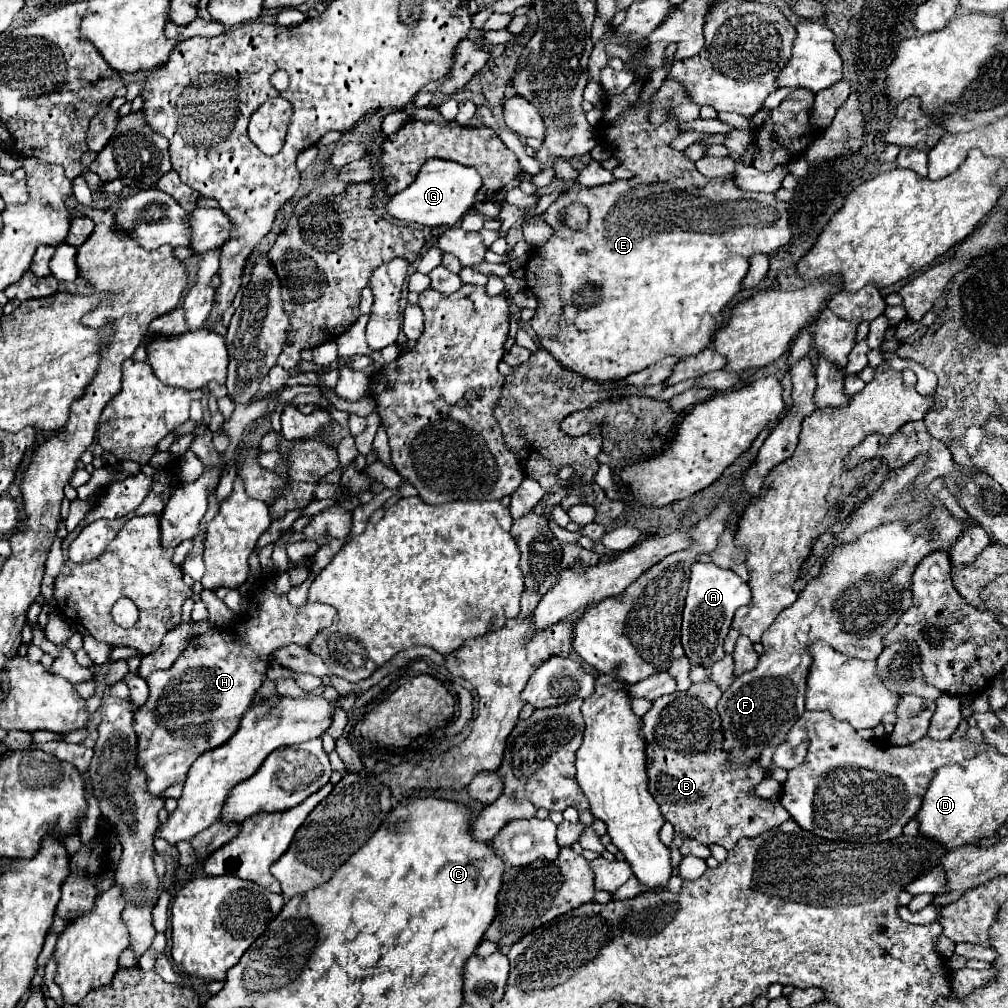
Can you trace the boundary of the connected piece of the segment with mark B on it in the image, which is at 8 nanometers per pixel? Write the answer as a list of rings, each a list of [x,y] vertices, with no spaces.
[[[713,679],[703,683],[693,683],[687,691],[669,693],[653,701],[653,707],[641,719],[641,737],[645,739],[645,755],[647,755],[647,777],[649,791],[657,799],[661,807],[661,815],[665,821],[673,823],[675,833],[683,833],[687,839],[697,839],[703,845],[717,843],[725,849],[731,849],[741,837],[757,837],[763,831],[775,829],[789,819],[789,813],[781,807],[779,801],[765,801],[753,795],[753,787],[765,777],[765,769],[753,761],[741,769],[725,769],[721,767],[721,721],[717,715],[717,699],[721,697],[721,689]]]

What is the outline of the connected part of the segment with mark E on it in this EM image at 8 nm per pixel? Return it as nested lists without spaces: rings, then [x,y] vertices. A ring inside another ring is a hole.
[[[635,67],[635,81],[619,95],[607,95],[605,107],[603,107],[603,127],[605,127],[605,135],[603,139],[607,141],[611,155],[619,161],[621,169],[629,169],[633,171],[631,179],[617,179],[609,185],[599,185],[599,187],[573,187],[567,193],[563,193],[541,217],[543,221],[547,221],[553,227],[553,237],[539,247],[533,255],[531,261],[527,261],[525,265],[525,281],[531,287],[531,291],[537,295],[537,299],[543,303],[535,317],[531,319],[531,325],[535,329],[535,333],[539,335],[539,341],[543,345],[543,349],[547,349],[565,369],[571,369],[587,379],[593,381],[619,381],[625,379],[627,375],[641,371],[653,363],[657,363],[659,359],[667,357],[667,355],[677,355],[677,357],[691,357],[697,355],[699,351],[707,349],[713,341],[715,331],[719,329],[719,321],[717,317],[721,317],[721,311],[727,307],[727,303],[739,293],[741,289],[741,281],[747,275],[749,269],[749,259],[757,253],[763,255],[771,255],[775,253],[779,247],[787,245],[791,239],[791,231],[789,231],[789,203],[785,201],[777,201],[775,193],[755,193],[755,191],[745,191],[737,185],[735,179],[707,179],[703,177],[697,169],[695,163],[683,153],[683,151],[675,151],[671,147],[671,141],[681,133],[677,119],[673,119],[673,115],[669,115],[665,119],[665,123],[655,125],[649,119],[649,111],[653,105],[653,95],[649,99],[641,99],[643,89],[649,83],[649,69],[647,67]],[[571,203],[583,203],[589,209],[589,223],[587,229],[583,231],[575,231],[571,227],[567,227],[563,223],[563,209]]]

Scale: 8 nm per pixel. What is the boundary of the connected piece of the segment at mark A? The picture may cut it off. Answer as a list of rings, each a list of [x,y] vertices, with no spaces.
[[[695,563],[691,567],[691,579],[689,579],[687,599],[685,599],[685,611],[682,613],[681,628],[681,643],[691,665],[709,667],[711,663],[723,659],[725,655],[723,639],[733,621],[733,613],[741,605],[749,605],[749,603],[751,603],[749,585],[743,583],[741,577],[735,575],[733,571],[721,569],[715,563]]]

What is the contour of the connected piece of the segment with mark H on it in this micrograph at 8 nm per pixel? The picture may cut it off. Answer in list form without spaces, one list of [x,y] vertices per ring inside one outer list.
[[[275,573],[265,577],[265,581],[255,589],[249,601],[251,603],[243,619],[237,621],[231,629],[213,627],[199,637],[193,637],[167,671],[153,671],[151,675],[145,677],[145,681],[149,683],[149,699],[143,707],[135,711],[133,727],[139,739],[137,761],[141,761],[139,765],[147,773],[147,787],[153,795],[161,795],[167,787],[183,783],[191,763],[199,755],[217,749],[235,735],[243,713],[253,705],[253,697],[259,691],[263,679],[267,677],[267,667],[277,649],[291,643],[299,647],[309,647],[319,629],[329,627],[335,617],[335,609],[331,605],[321,603],[303,603],[301,607],[291,605],[287,595],[279,595],[275,591]]]

